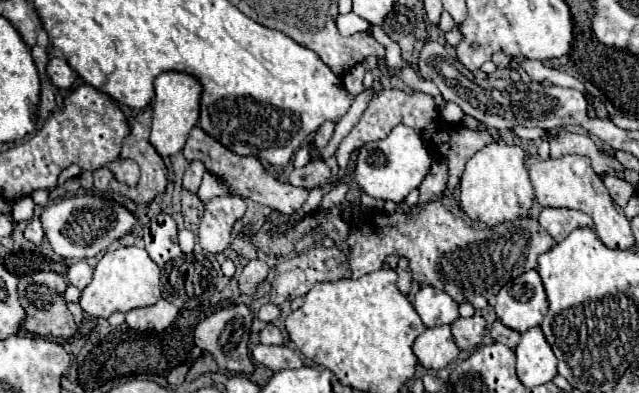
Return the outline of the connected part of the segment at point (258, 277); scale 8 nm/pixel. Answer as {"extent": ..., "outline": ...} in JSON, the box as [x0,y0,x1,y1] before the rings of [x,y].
{"extent":[238,258,268,296],"outline":[[[258,258],[256,260],[250,260],[244,266],[244,270],[242,270],[240,278],[238,278],[240,292],[246,294],[246,296],[254,296],[256,290],[258,290],[258,286],[266,280],[266,276],[268,276],[266,262],[264,260],[258,260]]]}

